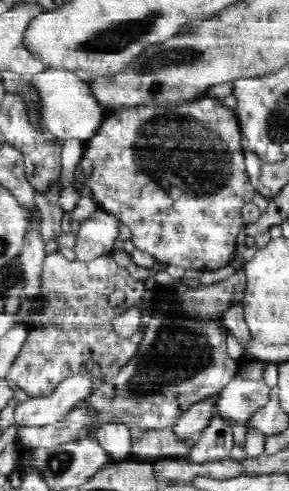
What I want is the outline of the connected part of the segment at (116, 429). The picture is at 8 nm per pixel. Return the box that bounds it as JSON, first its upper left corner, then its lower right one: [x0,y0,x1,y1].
[93,420,131,460]

